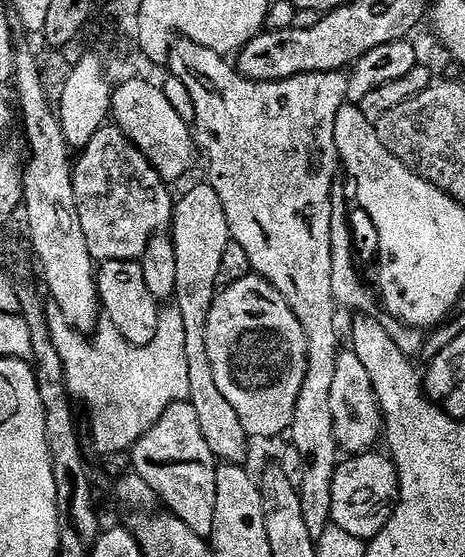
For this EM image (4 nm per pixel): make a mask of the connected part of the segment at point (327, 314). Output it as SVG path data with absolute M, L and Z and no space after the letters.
M177 37L174 44L169 45L166 69L171 77L186 84L194 100L194 138L199 149L204 149L208 157L206 182L214 188L214 192L218 192L218 200L222 200L231 241L242 244L246 256L250 256L253 271L284 297L294 316L298 316L302 332L306 332L308 368L304 372L290 435L296 445L295 453L302 459L302 481L298 486L302 516L306 519L310 536L319 540L332 522L332 481L338 465L330 388L334 385L334 368L342 346L340 334L336 331L338 307L330 284L330 216L332 186L338 181L340 166L340 153L334 144L334 120L338 120L338 108L348 102L348 74L344 70L331 70L325 74L281 78L278 82L255 82L243 78L225 55L182 37Z

